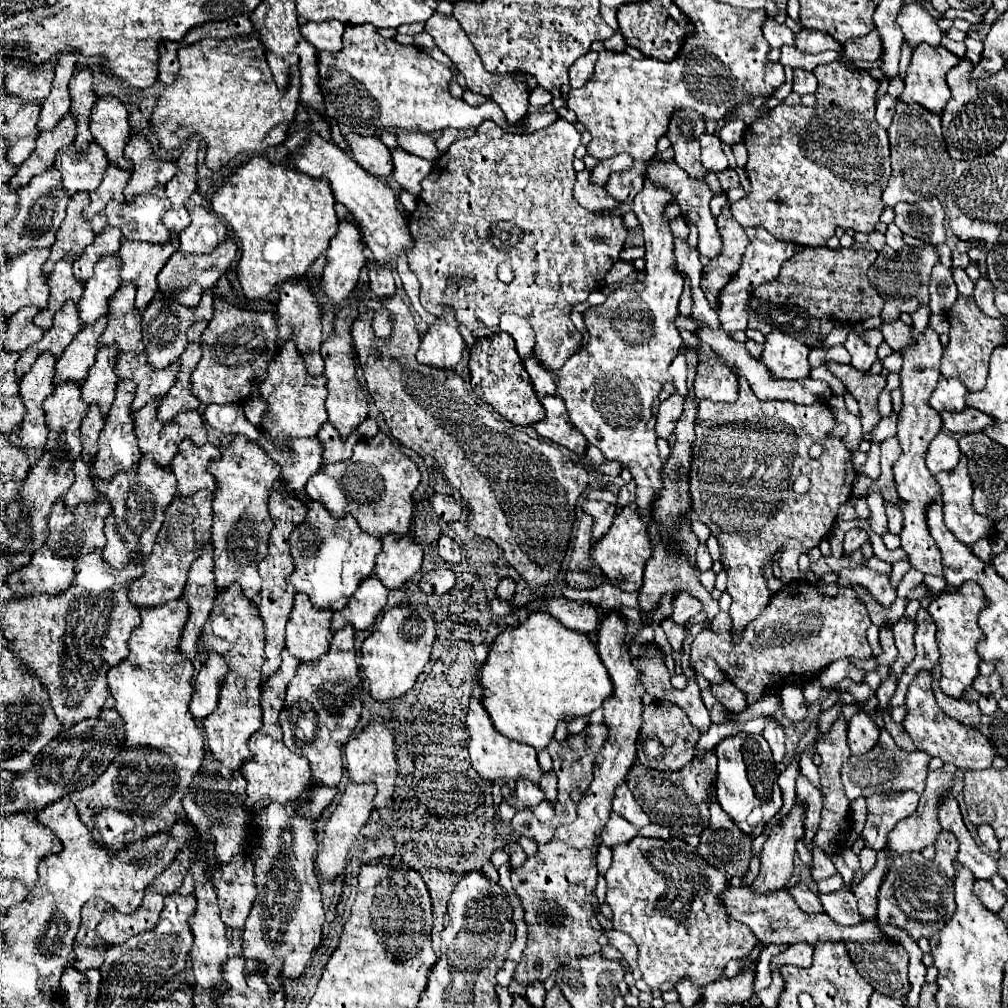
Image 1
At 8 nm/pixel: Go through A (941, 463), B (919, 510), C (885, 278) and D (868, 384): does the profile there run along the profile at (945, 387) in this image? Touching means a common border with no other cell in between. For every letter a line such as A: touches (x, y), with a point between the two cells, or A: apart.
A: apart
B: touches (930, 397)
C: apart
D: apart

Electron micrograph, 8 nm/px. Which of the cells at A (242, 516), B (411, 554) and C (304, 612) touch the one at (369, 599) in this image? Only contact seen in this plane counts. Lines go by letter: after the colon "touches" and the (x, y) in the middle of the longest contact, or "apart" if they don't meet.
A: apart
B: touches (380, 582)
C: touches (329, 623)

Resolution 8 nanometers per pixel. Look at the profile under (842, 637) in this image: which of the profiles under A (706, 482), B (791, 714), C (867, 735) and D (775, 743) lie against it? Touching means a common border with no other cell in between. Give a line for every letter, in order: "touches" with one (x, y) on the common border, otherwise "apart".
A: touches (750, 621)
B: touches (789, 685)
C: apart
D: apart

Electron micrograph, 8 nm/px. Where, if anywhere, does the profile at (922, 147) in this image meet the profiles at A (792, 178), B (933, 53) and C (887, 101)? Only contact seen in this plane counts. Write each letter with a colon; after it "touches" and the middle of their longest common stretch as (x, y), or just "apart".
A: touches (890, 168)
B: touches (920, 104)
C: touches (893, 114)

